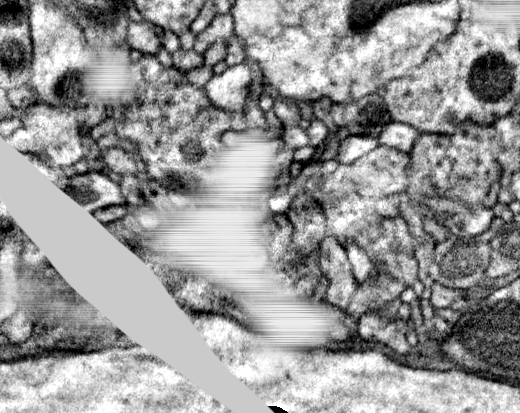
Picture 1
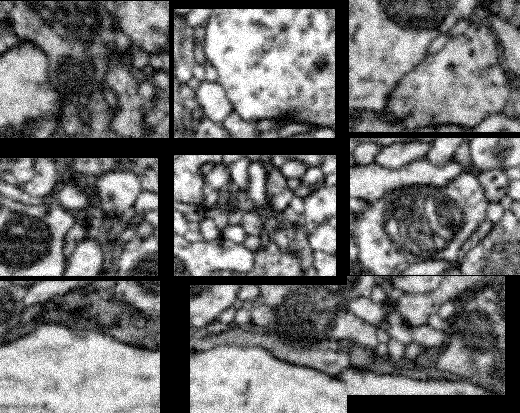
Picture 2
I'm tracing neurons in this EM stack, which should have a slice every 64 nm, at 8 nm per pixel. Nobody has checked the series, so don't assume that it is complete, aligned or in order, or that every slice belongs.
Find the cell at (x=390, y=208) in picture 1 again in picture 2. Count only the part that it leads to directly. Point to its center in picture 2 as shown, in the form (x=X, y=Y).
(x=325, y=238)

